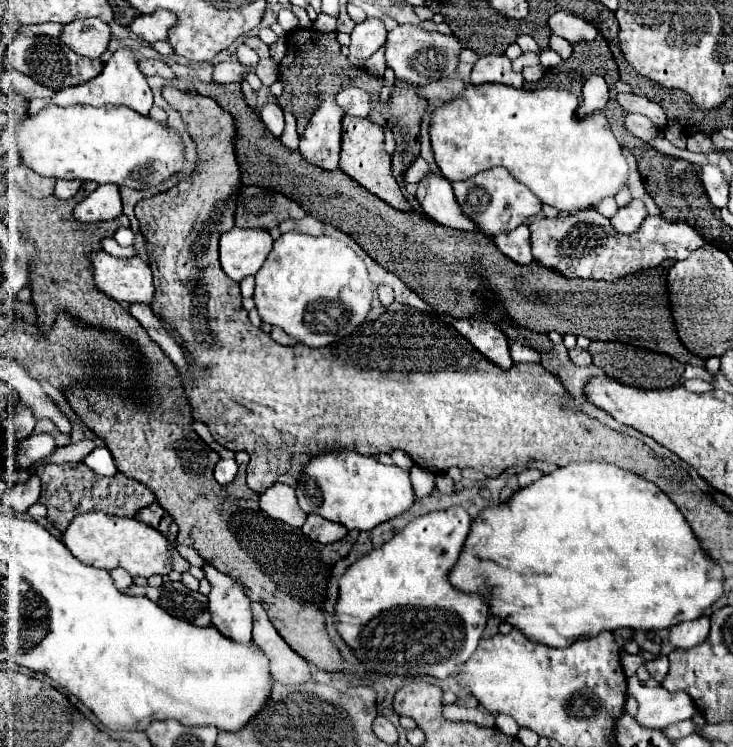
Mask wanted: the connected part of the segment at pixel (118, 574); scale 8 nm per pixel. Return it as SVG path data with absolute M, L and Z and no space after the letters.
M112 569L110 575L112 575L112 579L114 579L114 585L116 585L120 591L126 591L126 589L134 583L134 579L132 579L124 569Z

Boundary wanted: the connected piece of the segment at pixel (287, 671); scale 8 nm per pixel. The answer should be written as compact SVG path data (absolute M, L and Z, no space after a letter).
M252 603L252 617L254 617L252 641L268 657L272 679L284 685L310 681L310 665L286 645L286 641L270 625L270 619L260 603Z

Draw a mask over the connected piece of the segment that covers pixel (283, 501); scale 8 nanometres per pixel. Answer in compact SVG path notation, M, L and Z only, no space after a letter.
M274 483L260 495L260 509L272 519L284 521L292 527L302 527L306 521L306 513L298 505L294 487L284 483Z

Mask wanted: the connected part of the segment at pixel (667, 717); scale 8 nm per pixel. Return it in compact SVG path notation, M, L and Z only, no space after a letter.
M636 675L627 679L628 695L638 697L636 721L642 727L664 729L676 721L692 719L696 707L686 693L670 693L664 687L648 689Z

